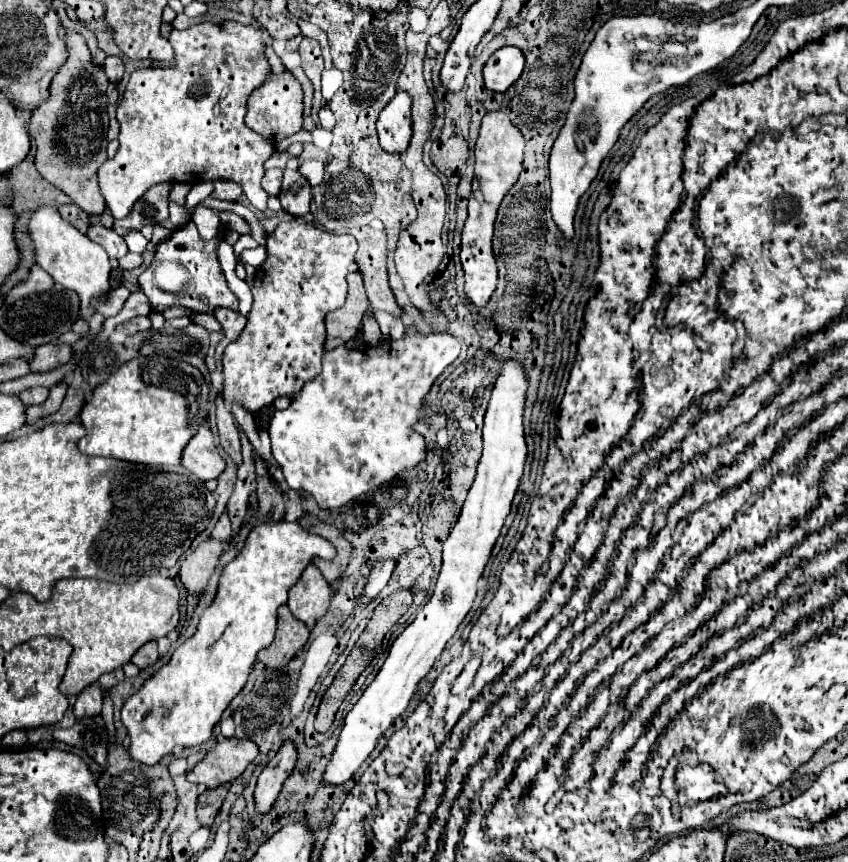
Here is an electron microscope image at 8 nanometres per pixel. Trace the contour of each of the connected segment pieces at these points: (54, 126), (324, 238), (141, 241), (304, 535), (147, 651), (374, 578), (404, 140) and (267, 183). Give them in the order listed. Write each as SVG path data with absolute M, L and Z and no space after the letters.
M60 26L60 38L66 42L68 58L52 78L48 100L32 110L28 122L28 132L38 146L36 168L50 184L70 196L70 200L86 214L102 214L106 202L98 188L96 170L106 162L108 78L104 68L100 64L94 64L82 34L66 32Z
M302 218L280 222L266 242L268 258L256 268L252 286L252 310L248 324L234 344L228 344L222 356L224 364L224 402L238 400L250 412L258 412L270 406L278 396L296 396L300 388L320 374L320 360L324 354L324 316L328 310L336 310L346 300L346 276L348 264L354 262L356 238L350 234L328 234L312 226Z
M130 232L130 234L124 236L124 240L128 244L128 250L130 252L138 252L138 254L142 254L144 248L146 248L146 244L148 244L148 240L140 232Z
M274 522L274 524L258 524L250 530L242 552L224 566L218 594L210 608L204 610L196 634L180 644L170 662L164 664L152 678L144 682L144 686L128 698L122 708L122 722L128 728L132 738L130 754L136 762L152 766L164 754L172 752L174 746L198 746L204 744L212 736L212 728L220 722L222 712L232 702L232 698L244 688L252 664L256 662L256 654L260 648L266 648L274 640L276 632L276 610L286 604L290 588L298 582L304 568L314 562L314 558L332 560L336 556L334 546L322 536L306 532L298 522Z
M156 642L144 644L144 646L134 654L134 658L132 658L132 662L134 662L140 670L152 666L156 660L158 660L158 648L156 648Z
M380 560L380 562L376 562L374 568L372 568L372 574L368 578L368 584L364 588L364 596L376 598L382 592L382 588L388 584L388 580L390 580L390 576L394 572L394 566L396 566L394 560Z
M398 92L378 118L380 146L390 154L404 154L412 138L412 118L410 118L410 96Z
M280 168L266 170L266 174L264 174L264 178L262 178L262 188L264 188L270 196L278 196L280 184L282 184L282 174L284 174L284 170L280 170Z

